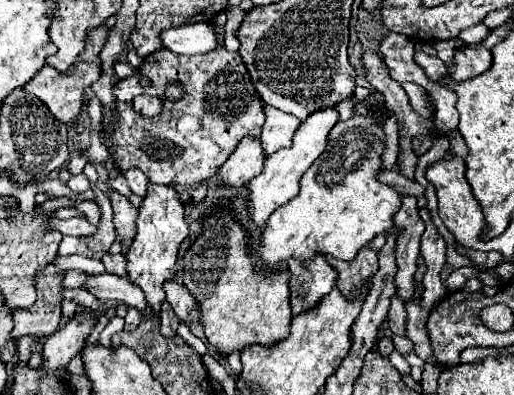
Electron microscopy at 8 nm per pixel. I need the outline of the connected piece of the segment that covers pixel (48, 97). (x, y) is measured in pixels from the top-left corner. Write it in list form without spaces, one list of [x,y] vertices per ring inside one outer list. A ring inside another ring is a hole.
[[[100,25],[92,31],[88,31],[88,37],[86,37],[86,47],[84,51],[80,53],[80,57],[72,63],[72,69],[68,69],[66,73],[60,73],[56,69],[52,69],[50,65],[46,65],[30,83],[24,85],[24,91],[32,93],[34,97],[38,97],[50,111],[52,115],[62,121],[62,123],[70,123],[74,121],[78,115],[80,115],[80,109],[84,107],[84,89],[90,87],[94,81],[100,79],[100,59],[98,59],[98,53],[102,51],[104,43],[108,39],[108,27]]]

